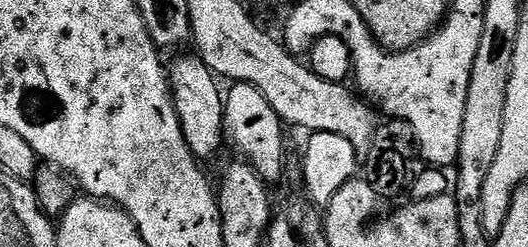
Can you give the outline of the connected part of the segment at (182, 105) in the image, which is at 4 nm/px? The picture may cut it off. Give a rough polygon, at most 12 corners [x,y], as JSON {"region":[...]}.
{"region":[[195,53],[168,80],[189,151],[207,163],[225,145],[225,97]]}

